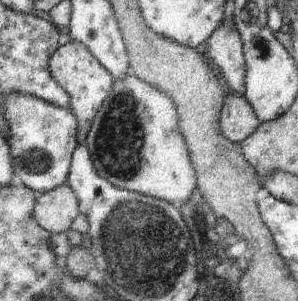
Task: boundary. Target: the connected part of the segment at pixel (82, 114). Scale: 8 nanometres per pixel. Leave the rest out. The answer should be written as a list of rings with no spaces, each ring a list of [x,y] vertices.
[[[70,40],[69,43],[60,46],[49,63],[52,75],[57,83],[72,97],[71,111],[79,123],[77,141],[79,144],[86,144],[93,121],[100,114],[101,107],[104,107],[109,95],[112,95],[115,79],[86,46],[76,40]]]

